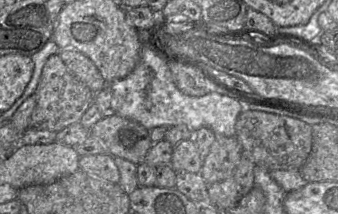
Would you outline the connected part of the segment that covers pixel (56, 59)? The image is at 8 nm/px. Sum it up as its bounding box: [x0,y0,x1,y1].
[29,54,95,132]

